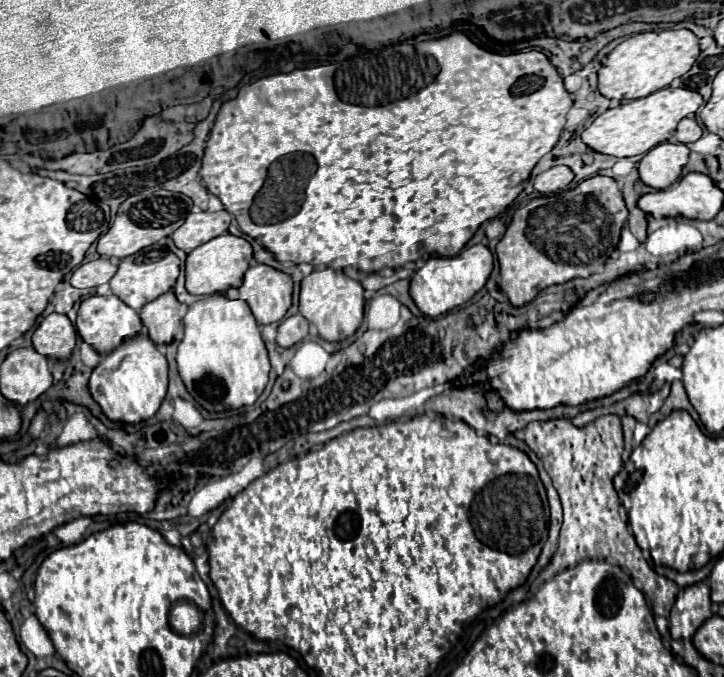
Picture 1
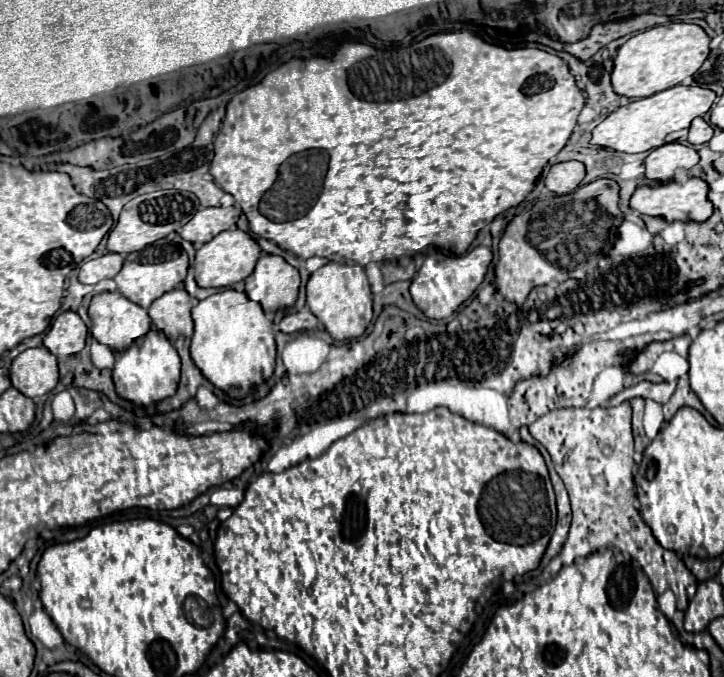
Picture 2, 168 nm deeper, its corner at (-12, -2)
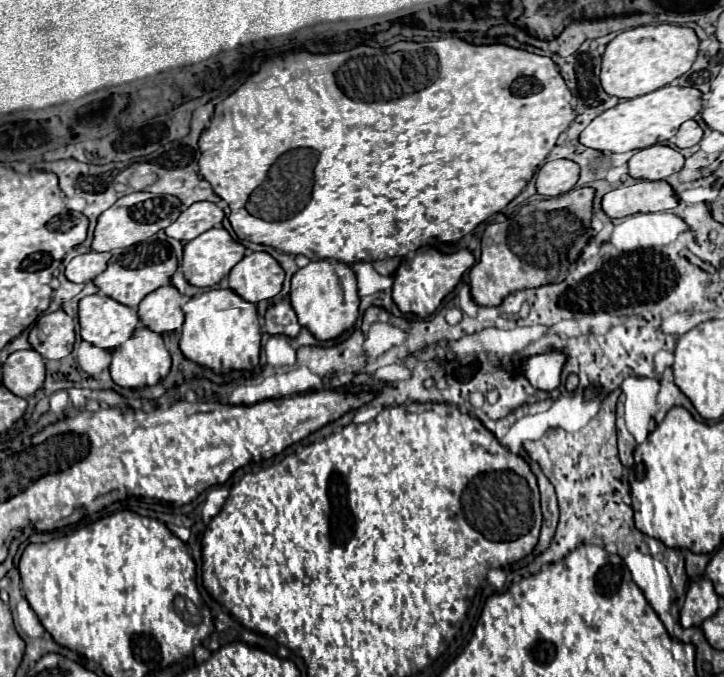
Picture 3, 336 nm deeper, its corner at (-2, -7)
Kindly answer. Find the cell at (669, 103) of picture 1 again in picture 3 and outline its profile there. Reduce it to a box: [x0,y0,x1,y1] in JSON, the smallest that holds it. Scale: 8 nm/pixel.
[580,85,702,153]

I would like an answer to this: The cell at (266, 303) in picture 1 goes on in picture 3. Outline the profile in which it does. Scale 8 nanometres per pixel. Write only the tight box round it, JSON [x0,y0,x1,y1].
[228,251,284,303]

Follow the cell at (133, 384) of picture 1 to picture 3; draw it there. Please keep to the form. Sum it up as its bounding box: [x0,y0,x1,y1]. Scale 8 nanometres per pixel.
[110,325,170,389]

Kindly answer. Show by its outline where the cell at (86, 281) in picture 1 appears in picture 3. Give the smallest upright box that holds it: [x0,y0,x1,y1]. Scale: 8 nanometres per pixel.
[66,251,110,283]

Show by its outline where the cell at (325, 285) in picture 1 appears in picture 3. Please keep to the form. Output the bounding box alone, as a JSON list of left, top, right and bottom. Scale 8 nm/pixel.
[290,261,358,341]

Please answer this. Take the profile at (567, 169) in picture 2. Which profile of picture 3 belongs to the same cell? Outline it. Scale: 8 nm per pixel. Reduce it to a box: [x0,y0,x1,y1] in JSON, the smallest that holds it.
[536,159,580,197]

